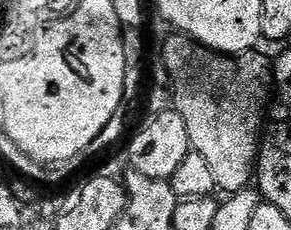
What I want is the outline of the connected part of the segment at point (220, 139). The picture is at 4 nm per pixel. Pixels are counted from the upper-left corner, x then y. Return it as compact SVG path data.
M182 33L172 35L166 43L162 59L173 82L171 88L174 110L186 121L191 148L200 152L209 162L216 186L221 192L247 191L256 174L256 157L260 154L260 130L266 115L266 104L270 99L270 88L273 86L272 63L266 56L256 55L257 53L245 53L235 57L221 55L201 47Z

